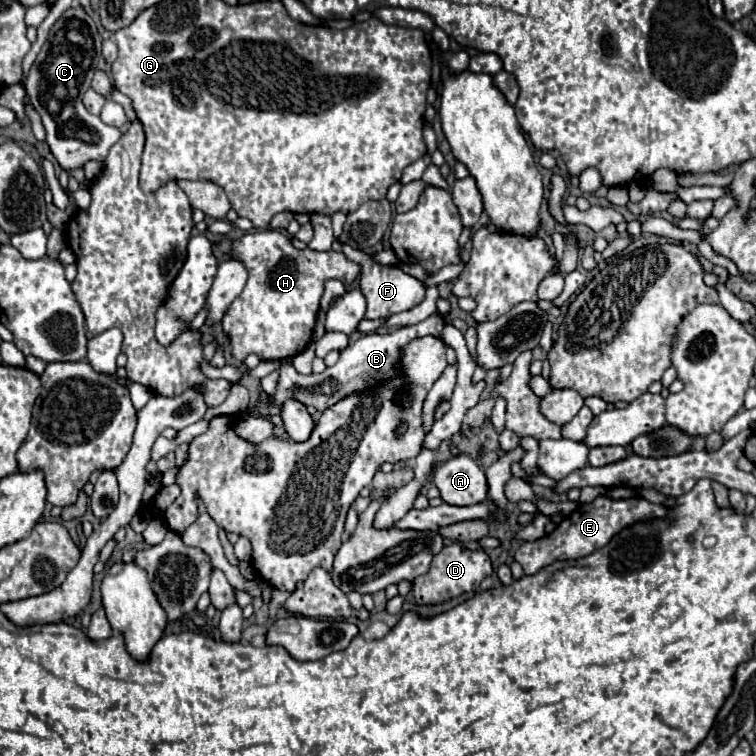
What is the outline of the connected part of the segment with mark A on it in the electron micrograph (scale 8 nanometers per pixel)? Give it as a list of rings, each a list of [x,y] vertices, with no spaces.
[[[455,455],[439,463],[429,477],[449,505],[477,505],[487,499],[485,473],[469,455]]]

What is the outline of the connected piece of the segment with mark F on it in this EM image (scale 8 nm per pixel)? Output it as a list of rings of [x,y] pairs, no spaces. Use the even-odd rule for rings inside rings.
[[[341,245],[341,247],[343,247],[343,253],[347,257],[351,257],[351,261],[359,261],[359,265],[361,265],[359,287],[361,287],[365,299],[367,299],[365,319],[387,319],[389,315],[399,313],[399,311],[407,311],[407,309],[411,309],[411,307],[415,307],[417,303],[423,301],[425,287],[423,287],[423,283],[419,279],[403,273],[395,265],[389,265],[389,267],[377,265],[375,261],[371,261],[371,257],[367,253],[357,251],[357,249],[351,249],[349,245]]]

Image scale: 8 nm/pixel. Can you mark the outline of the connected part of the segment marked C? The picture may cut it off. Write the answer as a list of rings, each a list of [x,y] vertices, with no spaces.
[[[83,7],[67,9],[65,15],[49,31],[49,37],[25,79],[29,103],[39,113],[47,131],[47,145],[59,161],[59,167],[67,173],[77,167],[83,167],[91,159],[103,163],[109,149],[121,137],[121,131],[117,127],[105,125],[97,115],[91,115],[81,103],[83,93],[91,87],[91,79],[95,67],[99,65],[99,59],[101,35],[97,33],[95,21],[83,11]]]

